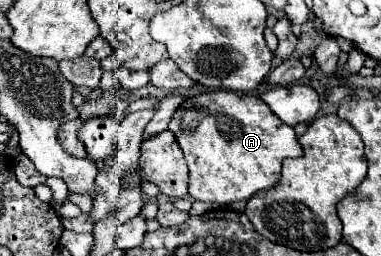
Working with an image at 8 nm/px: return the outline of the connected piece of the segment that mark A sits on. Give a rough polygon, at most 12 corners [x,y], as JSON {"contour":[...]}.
{"contour":[[257,95],[185,99],[169,131],[189,195],[219,205],[277,185],[303,155]]}

